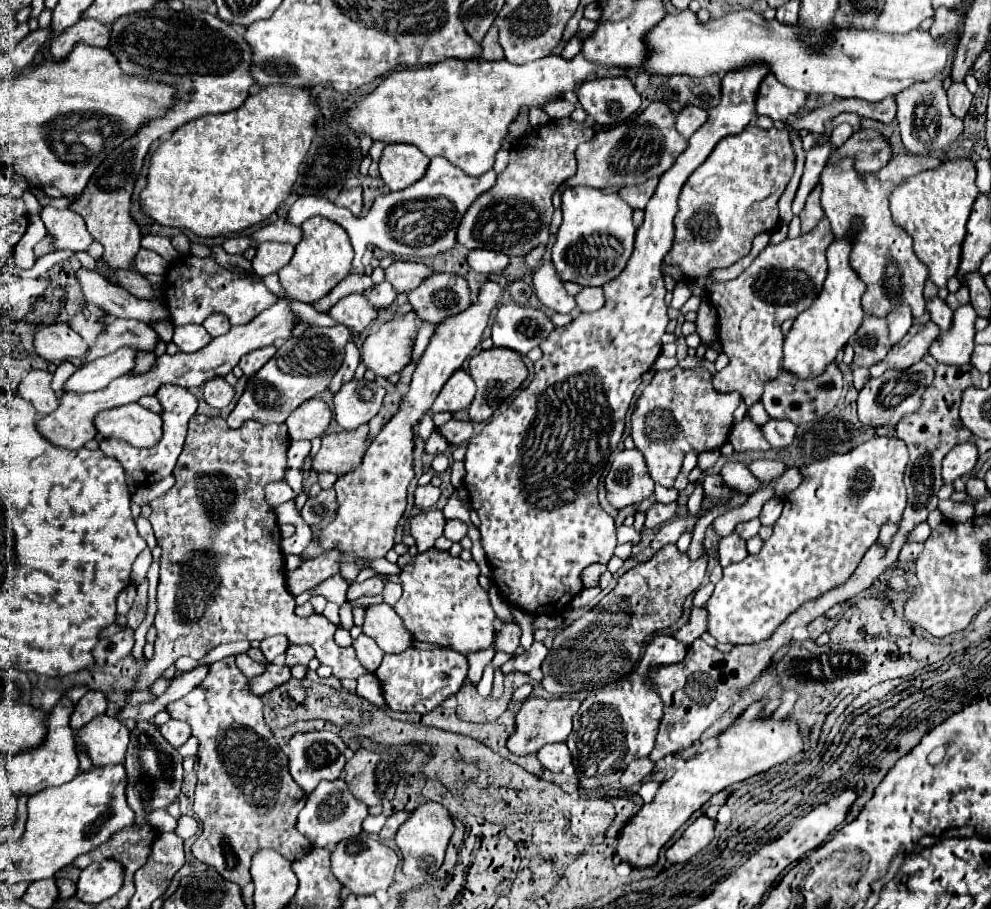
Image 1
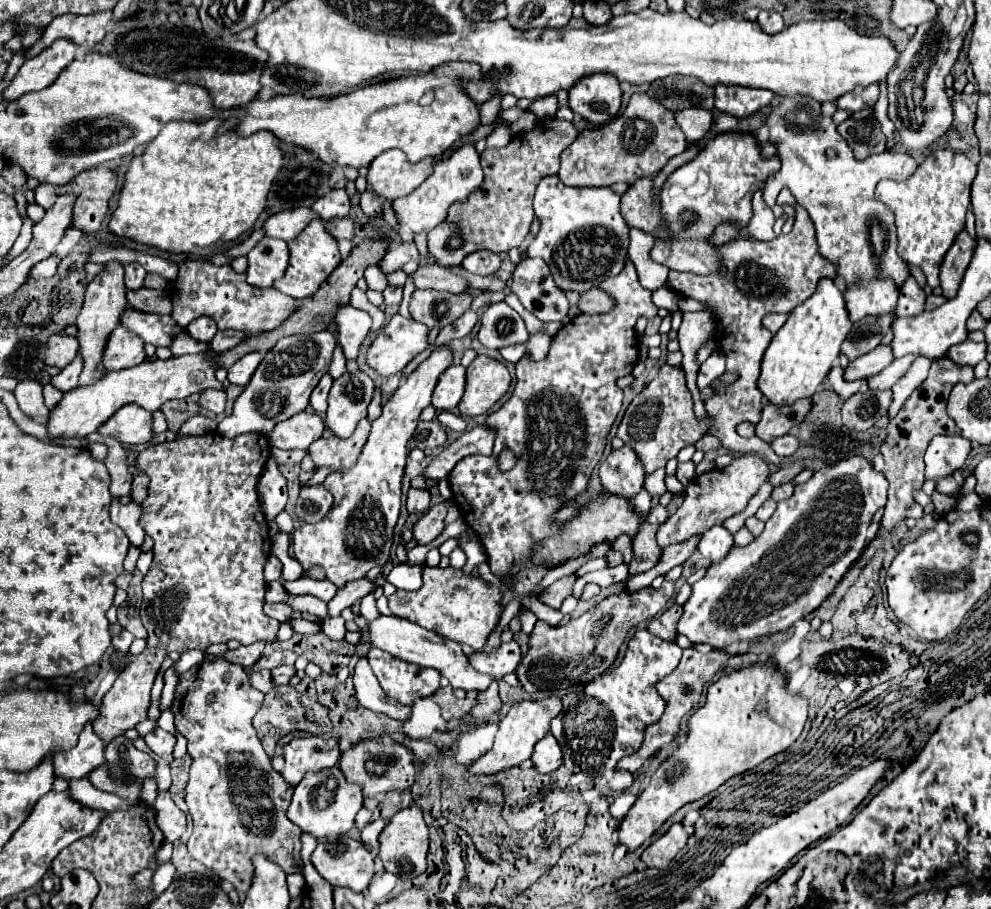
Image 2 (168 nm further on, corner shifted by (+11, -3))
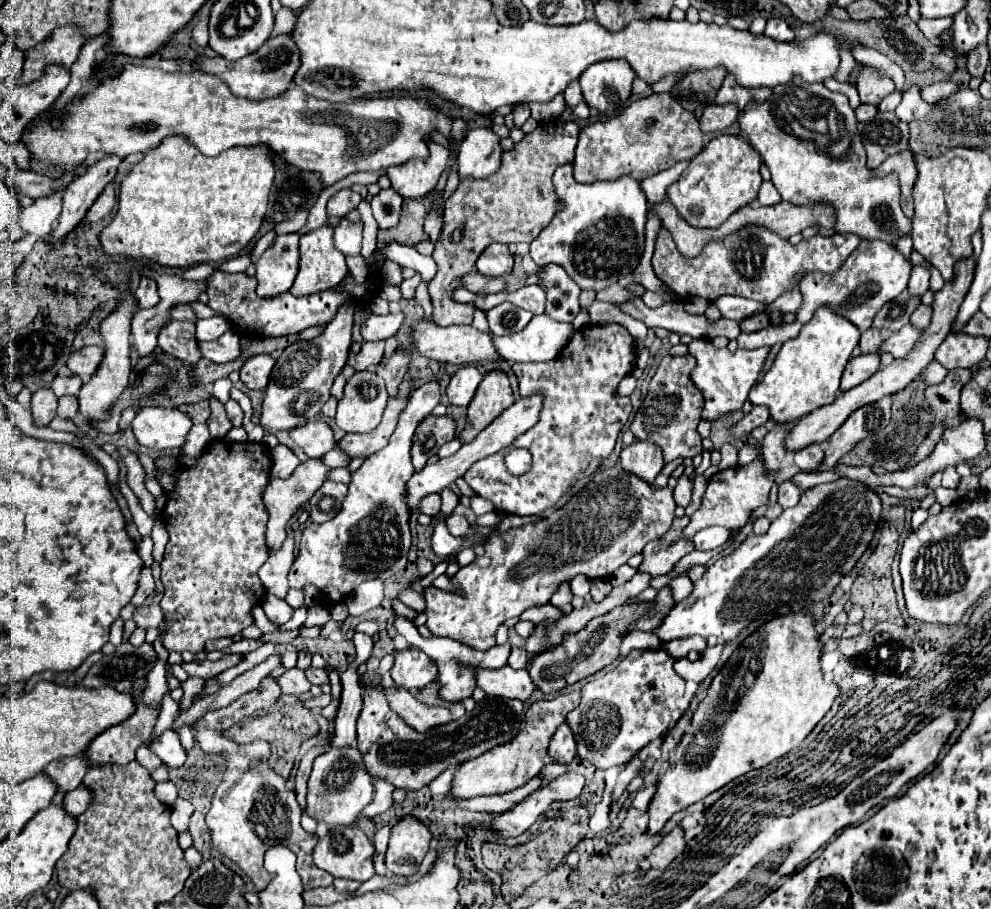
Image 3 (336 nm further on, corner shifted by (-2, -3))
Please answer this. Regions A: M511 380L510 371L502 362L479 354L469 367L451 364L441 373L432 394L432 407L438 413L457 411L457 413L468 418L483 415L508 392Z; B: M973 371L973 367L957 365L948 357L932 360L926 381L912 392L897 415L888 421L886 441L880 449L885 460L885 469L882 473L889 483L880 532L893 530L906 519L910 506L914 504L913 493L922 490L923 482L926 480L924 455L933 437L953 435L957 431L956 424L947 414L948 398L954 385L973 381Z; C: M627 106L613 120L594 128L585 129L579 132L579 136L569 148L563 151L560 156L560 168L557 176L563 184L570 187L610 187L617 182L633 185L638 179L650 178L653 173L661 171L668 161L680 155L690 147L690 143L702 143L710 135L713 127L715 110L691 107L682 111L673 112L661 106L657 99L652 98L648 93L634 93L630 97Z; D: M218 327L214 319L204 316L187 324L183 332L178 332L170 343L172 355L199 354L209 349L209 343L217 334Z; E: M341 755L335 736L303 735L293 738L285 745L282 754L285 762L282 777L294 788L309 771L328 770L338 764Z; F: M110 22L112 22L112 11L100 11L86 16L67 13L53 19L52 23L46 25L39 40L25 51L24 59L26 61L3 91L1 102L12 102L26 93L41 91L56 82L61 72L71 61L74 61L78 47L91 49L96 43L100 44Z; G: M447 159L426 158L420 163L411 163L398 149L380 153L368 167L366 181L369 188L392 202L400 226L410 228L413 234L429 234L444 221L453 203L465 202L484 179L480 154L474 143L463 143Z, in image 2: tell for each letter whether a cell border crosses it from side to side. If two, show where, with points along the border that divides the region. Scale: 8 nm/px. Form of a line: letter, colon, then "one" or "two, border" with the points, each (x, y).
A: two, border (466, 368), (465, 386), (456, 408), (457, 410)
B: one
C: two, border (675, 112), (676, 125), (689, 143)
D: two, border (186, 329), (194, 338), (208, 343)
E: one
F: two, border (78, 46), (66, 38), (58, 38), (38, 54), (26, 60)
G: two, border (437, 159), (432, 166), (432, 172), (420, 185), (408, 194), (391, 201)

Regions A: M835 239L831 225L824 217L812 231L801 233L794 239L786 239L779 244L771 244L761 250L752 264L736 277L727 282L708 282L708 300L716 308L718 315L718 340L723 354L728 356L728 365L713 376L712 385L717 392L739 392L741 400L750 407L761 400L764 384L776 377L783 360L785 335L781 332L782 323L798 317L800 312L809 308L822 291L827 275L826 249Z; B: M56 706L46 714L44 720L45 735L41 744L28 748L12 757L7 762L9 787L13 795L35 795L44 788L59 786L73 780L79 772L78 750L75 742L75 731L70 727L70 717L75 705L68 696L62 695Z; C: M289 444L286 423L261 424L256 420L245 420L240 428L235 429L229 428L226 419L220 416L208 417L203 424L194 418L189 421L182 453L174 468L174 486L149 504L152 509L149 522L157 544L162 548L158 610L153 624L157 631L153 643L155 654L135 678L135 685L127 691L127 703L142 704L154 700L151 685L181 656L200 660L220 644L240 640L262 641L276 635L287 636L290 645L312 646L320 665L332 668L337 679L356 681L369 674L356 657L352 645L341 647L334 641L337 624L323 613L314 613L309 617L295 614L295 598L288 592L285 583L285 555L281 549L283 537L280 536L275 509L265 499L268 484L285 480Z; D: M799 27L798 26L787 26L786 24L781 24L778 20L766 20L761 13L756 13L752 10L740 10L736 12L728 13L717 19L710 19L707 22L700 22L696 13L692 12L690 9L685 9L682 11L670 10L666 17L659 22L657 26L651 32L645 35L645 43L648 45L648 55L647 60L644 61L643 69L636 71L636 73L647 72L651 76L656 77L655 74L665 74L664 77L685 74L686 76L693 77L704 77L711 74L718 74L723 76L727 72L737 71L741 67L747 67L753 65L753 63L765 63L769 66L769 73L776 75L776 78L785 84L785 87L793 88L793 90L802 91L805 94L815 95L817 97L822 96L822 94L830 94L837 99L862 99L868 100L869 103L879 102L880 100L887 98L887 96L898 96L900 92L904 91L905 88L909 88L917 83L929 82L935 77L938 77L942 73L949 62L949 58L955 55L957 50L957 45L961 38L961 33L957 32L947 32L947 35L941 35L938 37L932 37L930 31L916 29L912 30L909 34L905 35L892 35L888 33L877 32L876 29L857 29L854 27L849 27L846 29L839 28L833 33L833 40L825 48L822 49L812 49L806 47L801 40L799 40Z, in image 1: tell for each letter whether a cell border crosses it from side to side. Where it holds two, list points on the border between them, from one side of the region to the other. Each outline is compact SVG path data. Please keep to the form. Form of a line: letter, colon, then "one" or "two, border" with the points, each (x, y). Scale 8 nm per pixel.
A: one
B: one
C: one
D: one

